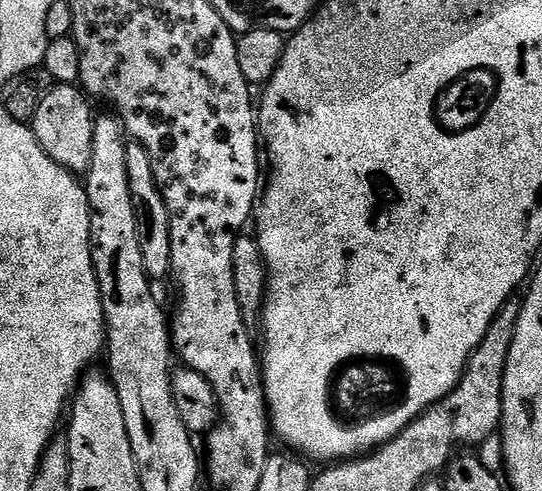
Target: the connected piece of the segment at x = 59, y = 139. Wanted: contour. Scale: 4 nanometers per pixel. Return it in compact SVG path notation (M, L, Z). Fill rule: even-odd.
M55 84L44 100L32 122L36 143L44 147L48 159L60 163L60 167L69 169L75 175L84 175L92 163L92 131L96 113L90 110L91 98L77 84Z

